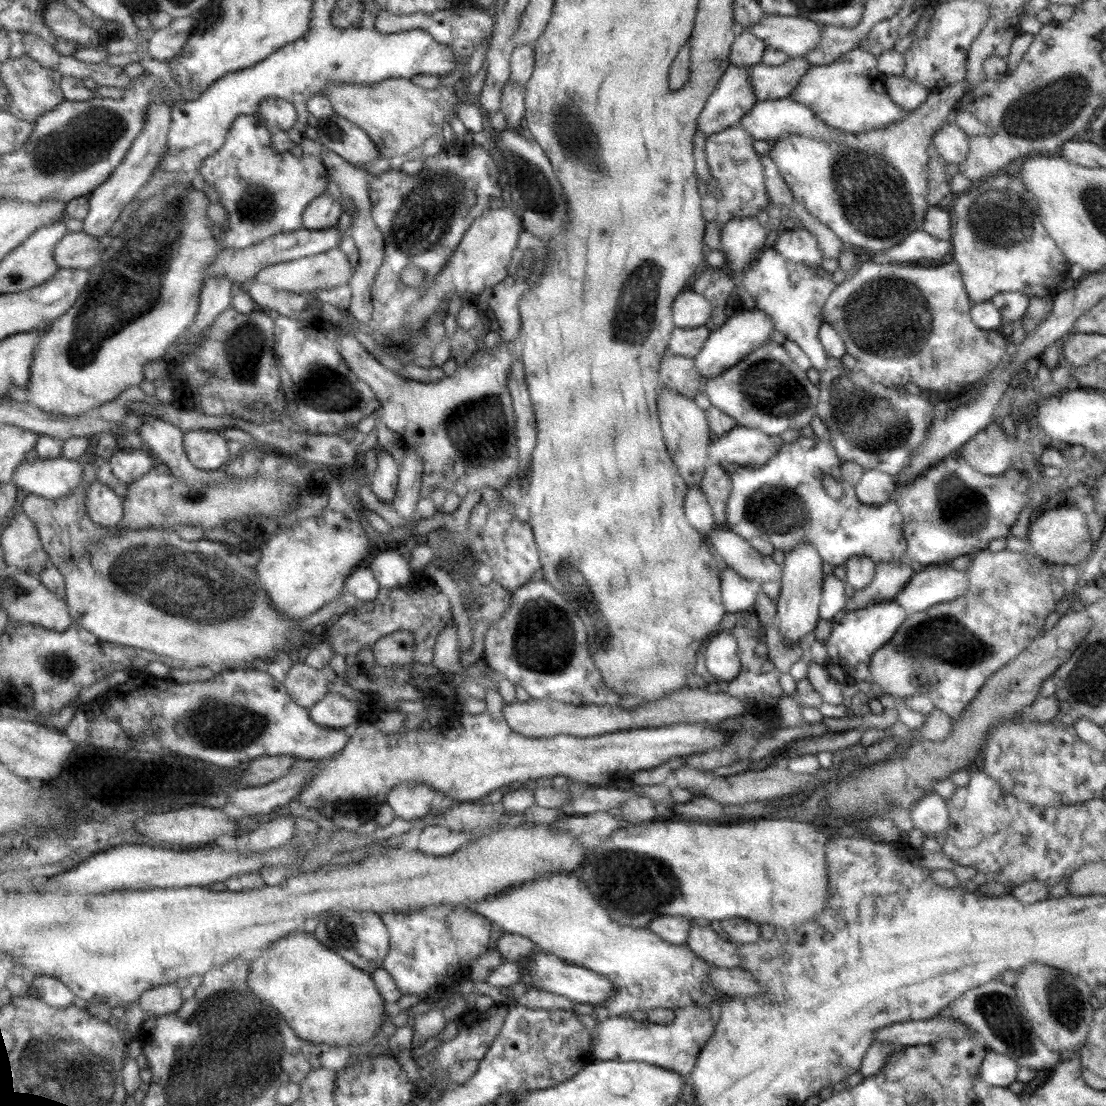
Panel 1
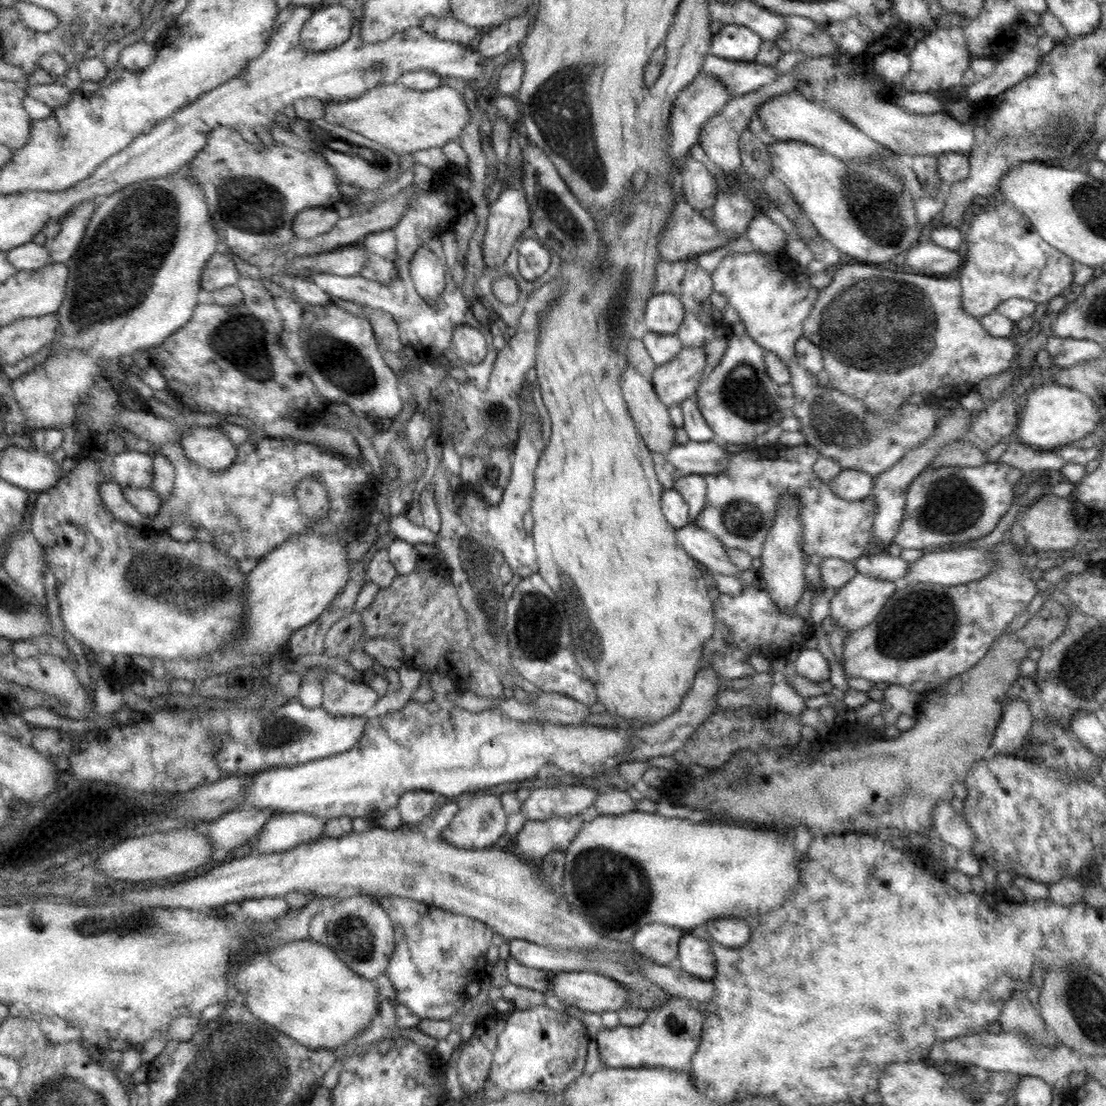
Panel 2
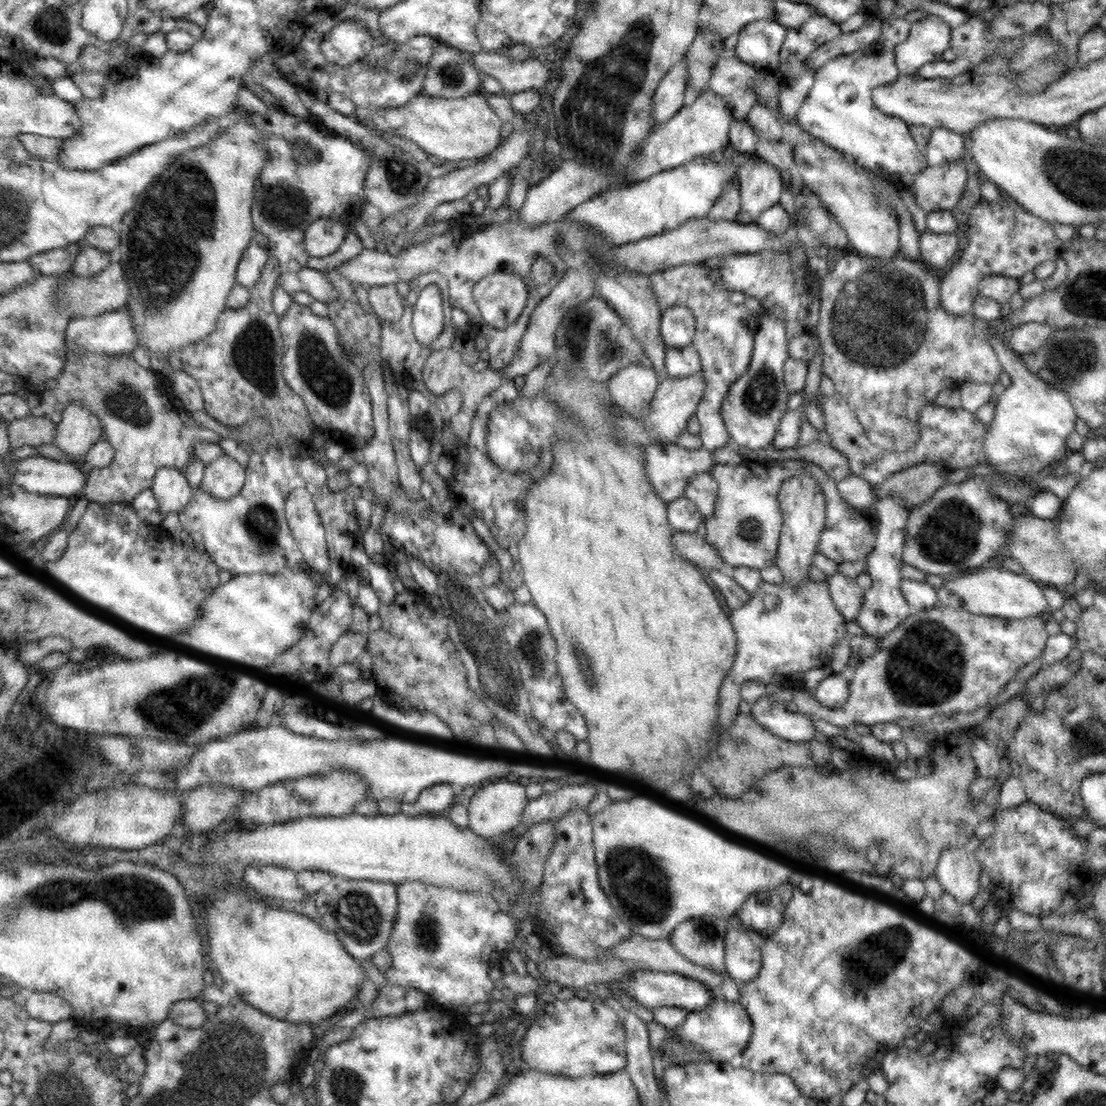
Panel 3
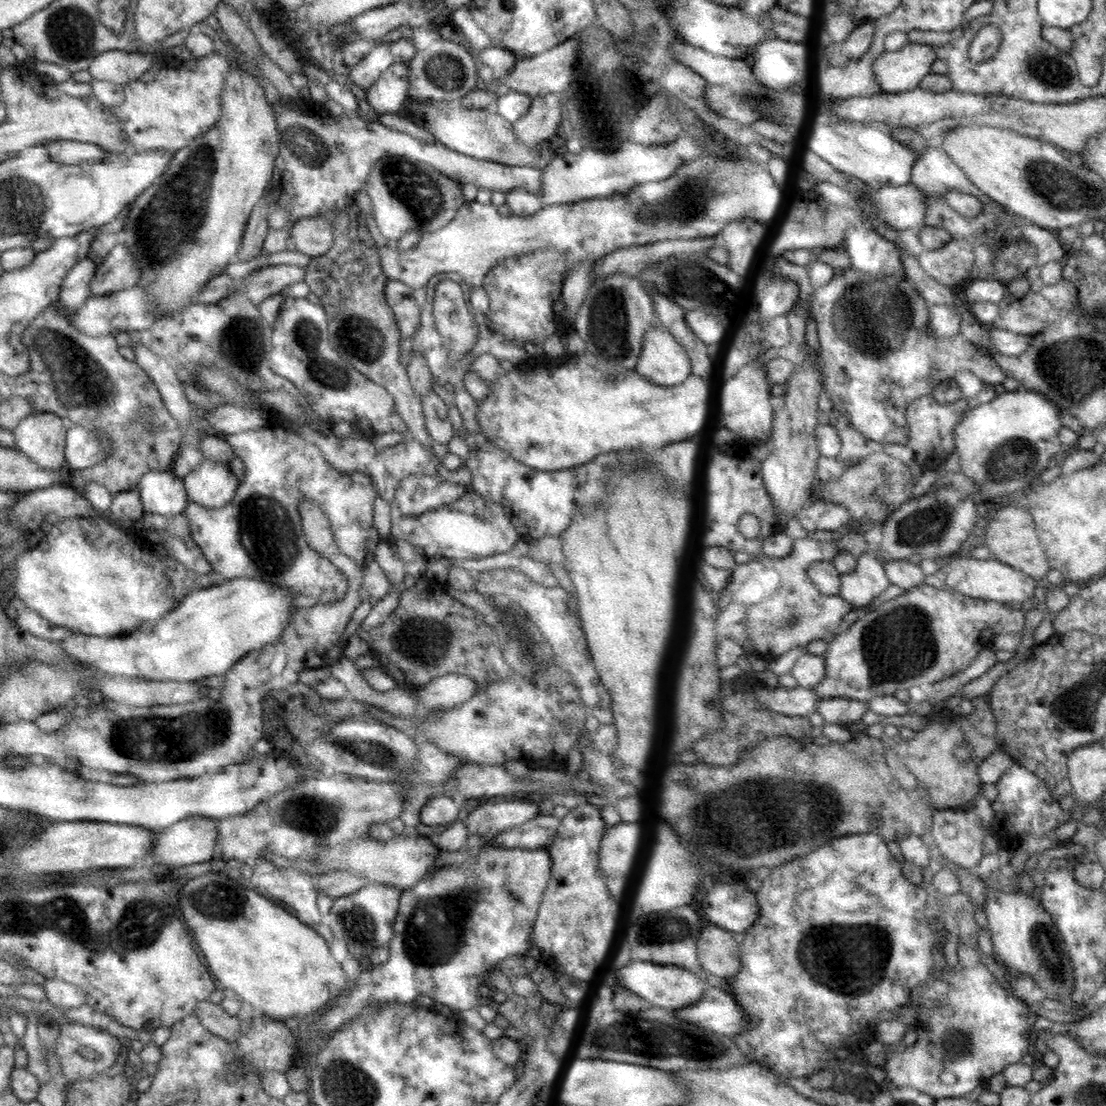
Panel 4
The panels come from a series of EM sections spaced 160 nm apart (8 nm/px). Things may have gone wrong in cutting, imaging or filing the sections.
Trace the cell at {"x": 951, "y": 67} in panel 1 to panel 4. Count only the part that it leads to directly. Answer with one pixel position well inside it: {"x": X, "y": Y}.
{"x": 897, "y": 71}

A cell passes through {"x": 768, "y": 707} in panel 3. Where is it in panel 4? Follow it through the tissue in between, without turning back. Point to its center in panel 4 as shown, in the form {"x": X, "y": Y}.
{"x": 789, "y": 701}

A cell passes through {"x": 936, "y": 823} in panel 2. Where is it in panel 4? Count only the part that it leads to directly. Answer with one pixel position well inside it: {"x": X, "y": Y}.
{"x": 959, "y": 836}

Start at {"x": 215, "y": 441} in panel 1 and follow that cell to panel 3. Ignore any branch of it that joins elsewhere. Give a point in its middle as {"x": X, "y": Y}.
{"x": 224, "y": 477}

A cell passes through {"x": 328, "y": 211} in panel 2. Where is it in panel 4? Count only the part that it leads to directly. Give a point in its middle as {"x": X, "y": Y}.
{"x": 312, "y": 237}

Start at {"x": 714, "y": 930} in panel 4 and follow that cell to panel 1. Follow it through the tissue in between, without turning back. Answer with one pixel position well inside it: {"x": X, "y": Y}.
{"x": 706, "y": 944}

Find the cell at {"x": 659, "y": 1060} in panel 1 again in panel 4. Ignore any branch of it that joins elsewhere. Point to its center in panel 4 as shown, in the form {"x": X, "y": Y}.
{"x": 717, "y": 1011}

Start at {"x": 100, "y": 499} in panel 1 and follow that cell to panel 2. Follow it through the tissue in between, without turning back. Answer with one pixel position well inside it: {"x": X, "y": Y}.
{"x": 114, "y": 497}

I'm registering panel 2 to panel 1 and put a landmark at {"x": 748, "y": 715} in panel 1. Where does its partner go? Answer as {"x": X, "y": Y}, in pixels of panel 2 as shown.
{"x": 735, "y": 710}

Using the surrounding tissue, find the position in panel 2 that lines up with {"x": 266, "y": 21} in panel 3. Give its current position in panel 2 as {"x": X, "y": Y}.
{"x": 232, "y": 30}

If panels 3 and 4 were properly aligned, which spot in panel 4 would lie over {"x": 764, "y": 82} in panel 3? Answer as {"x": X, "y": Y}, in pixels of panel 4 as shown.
{"x": 783, "y": 102}

